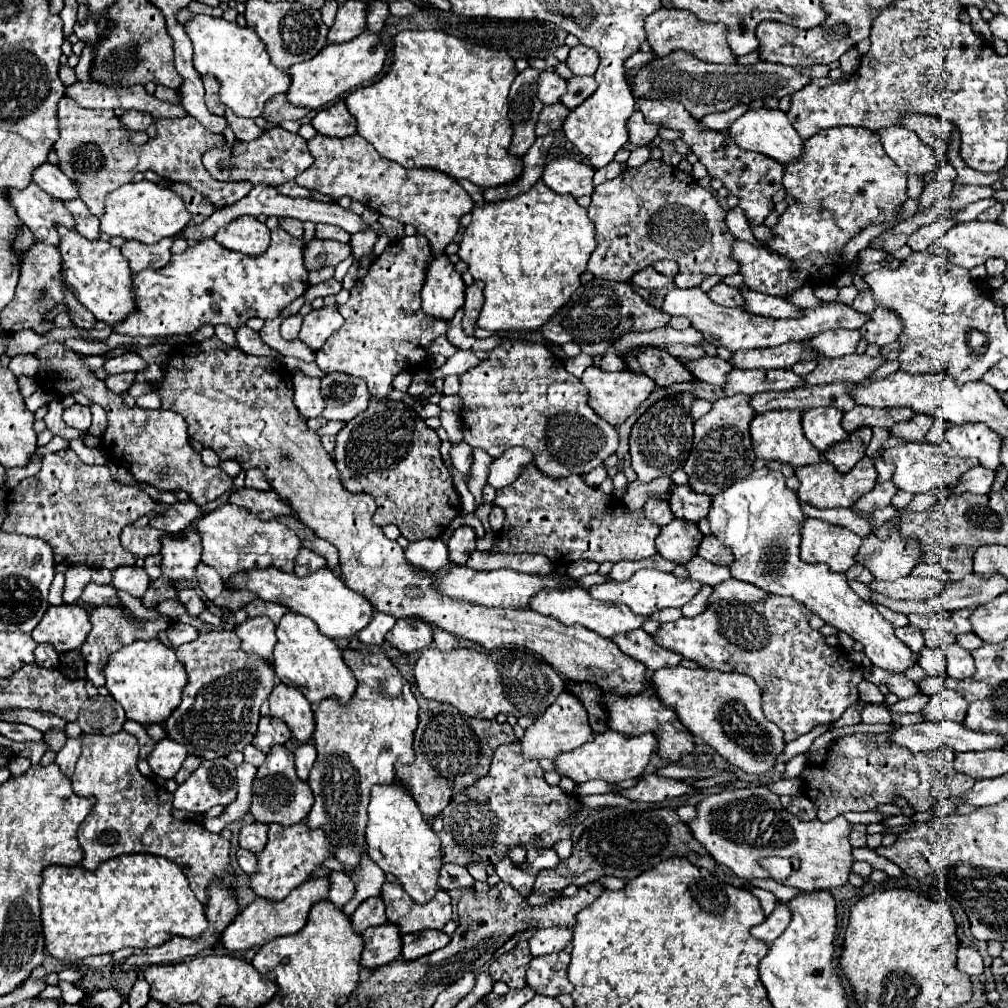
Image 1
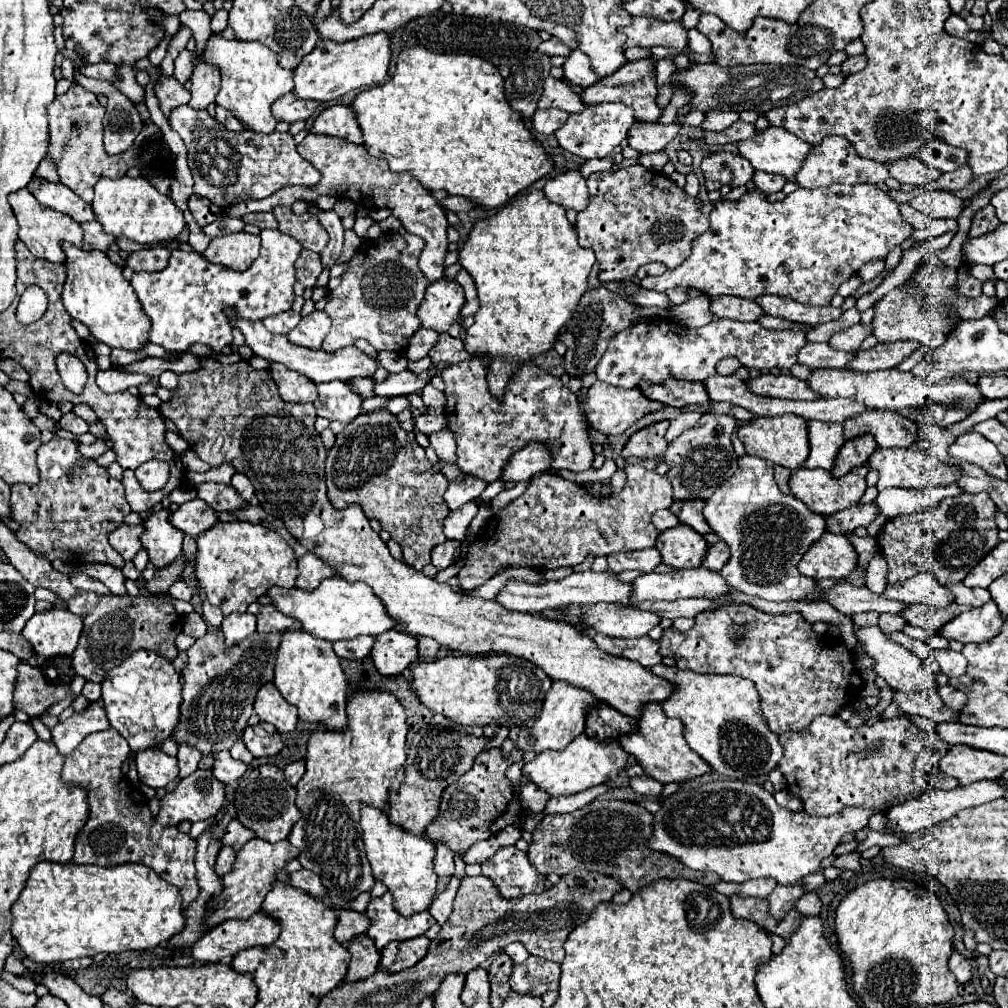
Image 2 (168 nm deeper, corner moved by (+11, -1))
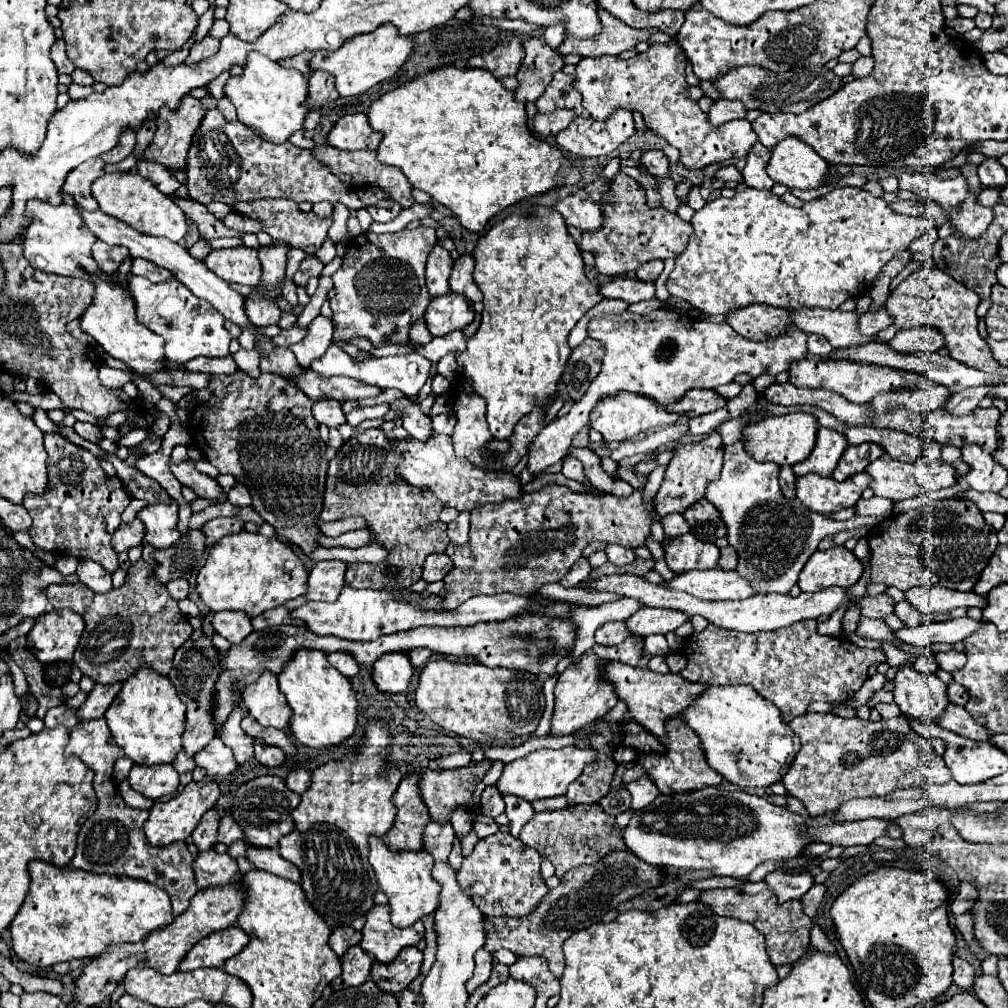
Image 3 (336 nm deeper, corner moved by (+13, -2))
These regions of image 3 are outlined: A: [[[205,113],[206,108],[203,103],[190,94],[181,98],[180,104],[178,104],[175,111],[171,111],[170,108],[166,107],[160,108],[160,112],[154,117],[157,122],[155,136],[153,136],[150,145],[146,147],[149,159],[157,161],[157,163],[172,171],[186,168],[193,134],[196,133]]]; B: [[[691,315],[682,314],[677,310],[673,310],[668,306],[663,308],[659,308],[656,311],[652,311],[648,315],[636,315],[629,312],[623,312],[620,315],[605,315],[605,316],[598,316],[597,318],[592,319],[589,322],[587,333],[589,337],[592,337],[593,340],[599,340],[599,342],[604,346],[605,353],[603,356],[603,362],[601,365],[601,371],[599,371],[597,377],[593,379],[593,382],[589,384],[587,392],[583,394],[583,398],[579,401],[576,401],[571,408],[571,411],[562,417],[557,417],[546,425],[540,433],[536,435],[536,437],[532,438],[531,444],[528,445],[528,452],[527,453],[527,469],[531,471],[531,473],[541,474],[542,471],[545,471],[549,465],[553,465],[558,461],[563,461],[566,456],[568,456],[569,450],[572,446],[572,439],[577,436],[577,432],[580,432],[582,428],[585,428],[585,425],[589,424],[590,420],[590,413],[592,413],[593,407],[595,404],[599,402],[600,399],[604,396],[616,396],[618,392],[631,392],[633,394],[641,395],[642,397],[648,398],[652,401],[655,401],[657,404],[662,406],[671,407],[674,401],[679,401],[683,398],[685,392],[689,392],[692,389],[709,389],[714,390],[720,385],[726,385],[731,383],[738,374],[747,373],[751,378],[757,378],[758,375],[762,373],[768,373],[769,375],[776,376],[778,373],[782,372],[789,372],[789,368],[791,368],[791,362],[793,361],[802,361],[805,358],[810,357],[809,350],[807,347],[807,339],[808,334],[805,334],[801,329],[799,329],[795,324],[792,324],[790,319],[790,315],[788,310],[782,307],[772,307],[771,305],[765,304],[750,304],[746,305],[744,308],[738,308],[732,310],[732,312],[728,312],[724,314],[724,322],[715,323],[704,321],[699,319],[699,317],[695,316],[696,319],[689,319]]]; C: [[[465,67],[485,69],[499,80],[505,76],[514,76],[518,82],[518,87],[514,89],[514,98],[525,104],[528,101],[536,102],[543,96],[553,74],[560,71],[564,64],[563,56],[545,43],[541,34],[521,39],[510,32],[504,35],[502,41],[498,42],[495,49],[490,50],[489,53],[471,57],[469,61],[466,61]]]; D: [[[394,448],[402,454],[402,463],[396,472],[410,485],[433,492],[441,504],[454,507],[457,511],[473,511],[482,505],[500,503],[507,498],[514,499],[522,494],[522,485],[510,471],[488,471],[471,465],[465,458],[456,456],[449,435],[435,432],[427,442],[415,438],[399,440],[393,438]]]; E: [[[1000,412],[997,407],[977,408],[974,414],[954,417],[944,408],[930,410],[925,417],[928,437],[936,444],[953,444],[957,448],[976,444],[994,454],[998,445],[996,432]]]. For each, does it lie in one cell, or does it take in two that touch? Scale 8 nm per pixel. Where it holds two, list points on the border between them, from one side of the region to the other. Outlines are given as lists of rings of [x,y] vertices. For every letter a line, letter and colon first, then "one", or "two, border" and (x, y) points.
A: one
B: two, border (725, 322), (742, 336), (753, 340), (765, 340), (775, 337), (784, 328), (792, 324)
C: two, border (523, 39), (521, 42), (523, 56), (514, 76)
D: one
E: one

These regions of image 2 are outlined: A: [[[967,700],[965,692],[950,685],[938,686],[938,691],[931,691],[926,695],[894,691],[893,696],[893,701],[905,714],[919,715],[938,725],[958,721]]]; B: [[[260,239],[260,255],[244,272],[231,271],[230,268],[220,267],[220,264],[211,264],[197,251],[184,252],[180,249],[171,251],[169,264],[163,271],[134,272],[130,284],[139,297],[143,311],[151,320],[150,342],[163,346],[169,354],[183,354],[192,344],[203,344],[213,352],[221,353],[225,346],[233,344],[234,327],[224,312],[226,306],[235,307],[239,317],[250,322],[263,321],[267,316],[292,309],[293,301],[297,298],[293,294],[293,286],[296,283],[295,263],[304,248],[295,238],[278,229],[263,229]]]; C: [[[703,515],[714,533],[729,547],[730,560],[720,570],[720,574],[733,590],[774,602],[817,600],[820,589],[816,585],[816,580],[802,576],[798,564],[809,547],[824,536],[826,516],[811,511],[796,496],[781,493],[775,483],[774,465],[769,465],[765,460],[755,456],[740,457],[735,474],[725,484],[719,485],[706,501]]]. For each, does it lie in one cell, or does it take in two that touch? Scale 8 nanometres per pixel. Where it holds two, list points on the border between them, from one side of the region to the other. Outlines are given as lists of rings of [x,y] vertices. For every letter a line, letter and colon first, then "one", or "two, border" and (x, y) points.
A: two, border (938, 691), (939, 697), (947, 706), (959, 711)
B: one
C: one

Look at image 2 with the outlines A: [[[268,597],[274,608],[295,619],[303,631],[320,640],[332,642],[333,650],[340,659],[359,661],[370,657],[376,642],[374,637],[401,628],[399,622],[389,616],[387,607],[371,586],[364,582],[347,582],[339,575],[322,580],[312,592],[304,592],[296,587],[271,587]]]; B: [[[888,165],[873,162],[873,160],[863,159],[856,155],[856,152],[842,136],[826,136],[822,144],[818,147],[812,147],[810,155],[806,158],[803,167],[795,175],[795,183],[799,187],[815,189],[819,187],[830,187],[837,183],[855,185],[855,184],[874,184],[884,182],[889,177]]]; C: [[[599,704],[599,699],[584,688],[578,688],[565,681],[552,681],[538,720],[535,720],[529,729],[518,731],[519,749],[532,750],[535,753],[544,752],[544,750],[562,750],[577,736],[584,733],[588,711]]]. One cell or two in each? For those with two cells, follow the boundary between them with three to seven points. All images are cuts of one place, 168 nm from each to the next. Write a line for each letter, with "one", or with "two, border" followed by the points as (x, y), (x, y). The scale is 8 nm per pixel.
A: two, border (373, 637), (361, 634), (353, 638), (339, 639), (332, 643)
B: one
C: one

